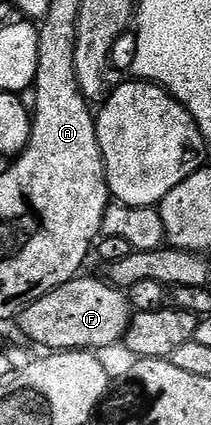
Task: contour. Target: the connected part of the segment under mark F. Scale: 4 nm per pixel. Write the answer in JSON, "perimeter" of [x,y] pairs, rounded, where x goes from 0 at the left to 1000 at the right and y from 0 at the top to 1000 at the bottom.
{"perimeter":[[[365,649],[336,664],[237,685],[152,711],[85,741],[85,774],[142,807],[175,805],[227,828],[412,824],[450,828],[512,812],[583,807],[588,784],[626,760],[635,736],[602,689],[564,673],[474,654]]]}

